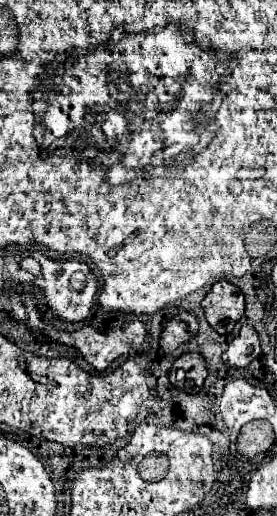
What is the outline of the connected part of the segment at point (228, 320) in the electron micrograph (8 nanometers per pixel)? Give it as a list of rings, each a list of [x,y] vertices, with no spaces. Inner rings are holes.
[[[218,281],[212,285],[202,301],[206,321],[218,333],[230,333],[234,323],[244,315],[244,295],[230,281]]]

